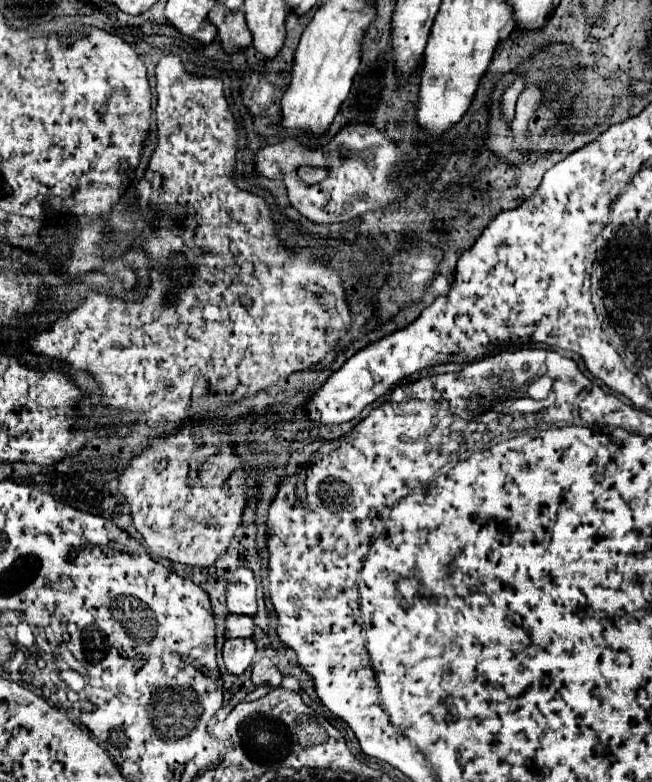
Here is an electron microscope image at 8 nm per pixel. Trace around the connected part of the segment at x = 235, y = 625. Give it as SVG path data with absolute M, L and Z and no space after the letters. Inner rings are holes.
M226 616L226 638L252 638L254 636L254 618L252 616Z

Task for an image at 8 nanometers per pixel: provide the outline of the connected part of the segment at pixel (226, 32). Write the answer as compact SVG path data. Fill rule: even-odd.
M216 2L216 6L210 10L208 18L218 26L218 38L226 52L234 52L236 48L244 48L252 44L250 28L244 20L242 12L226 12L222 20L222 4Z

